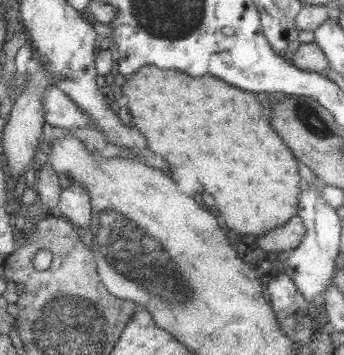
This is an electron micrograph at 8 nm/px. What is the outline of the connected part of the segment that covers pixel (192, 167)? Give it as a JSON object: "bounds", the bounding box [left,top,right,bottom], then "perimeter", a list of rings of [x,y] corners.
{"bounds":[117,65,301,236],"perimeter":[[[145,65],[126,77],[117,95],[127,97],[127,110],[132,123],[145,140],[145,146],[165,160],[180,164],[171,178],[177,189],[188,196],[202,186],[215,198],[223,224],[237,234],[260,236],[283,226],[297,212],[297,196],[301,179],[297,162],[290,148],[285,146],[271,128],[265,110],[256,93],[245,92],[211,75],[189,76],[177,70],[161,70]]]}

